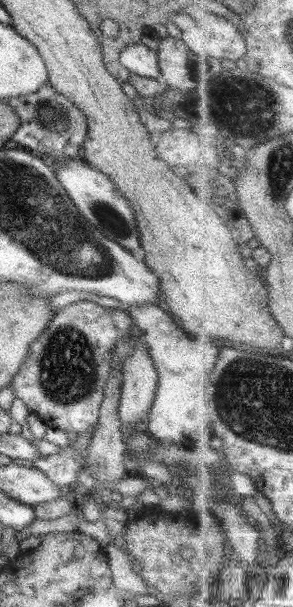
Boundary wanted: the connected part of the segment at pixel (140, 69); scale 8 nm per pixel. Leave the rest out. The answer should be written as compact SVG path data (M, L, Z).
M141 43L127 45L125 49L120 51L118 60L130 74L146 77L147 79L159 78L160 71L156 51Z

